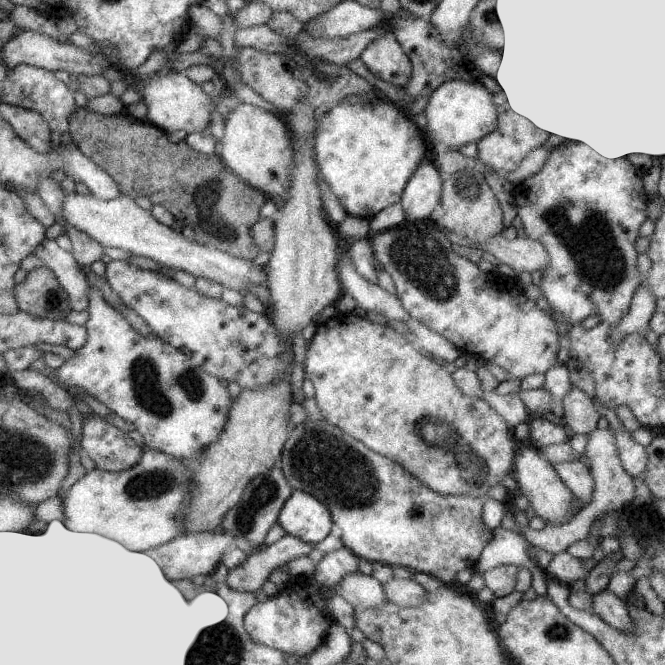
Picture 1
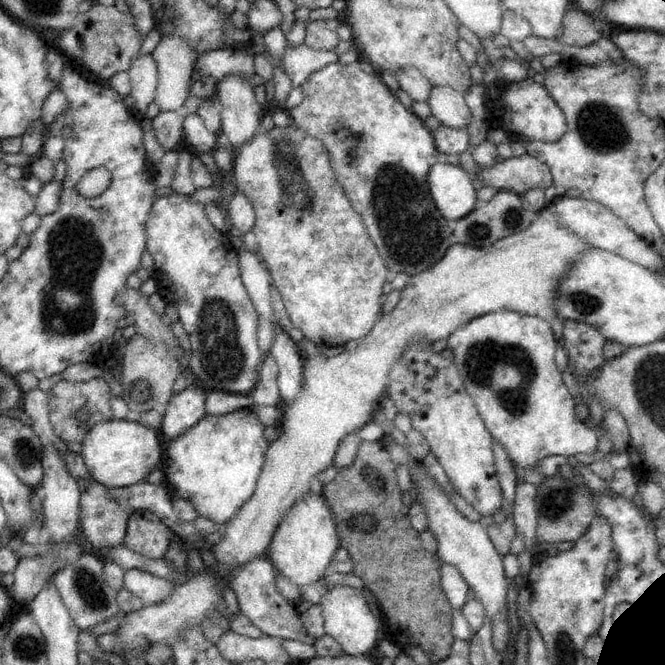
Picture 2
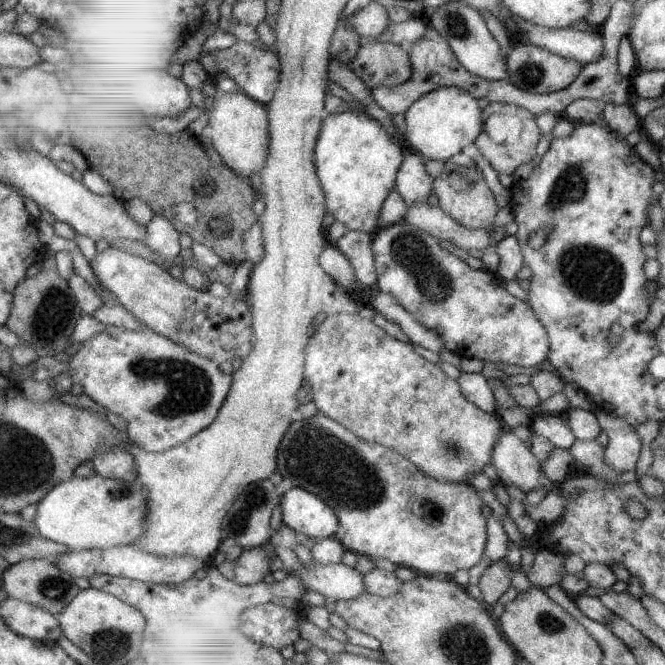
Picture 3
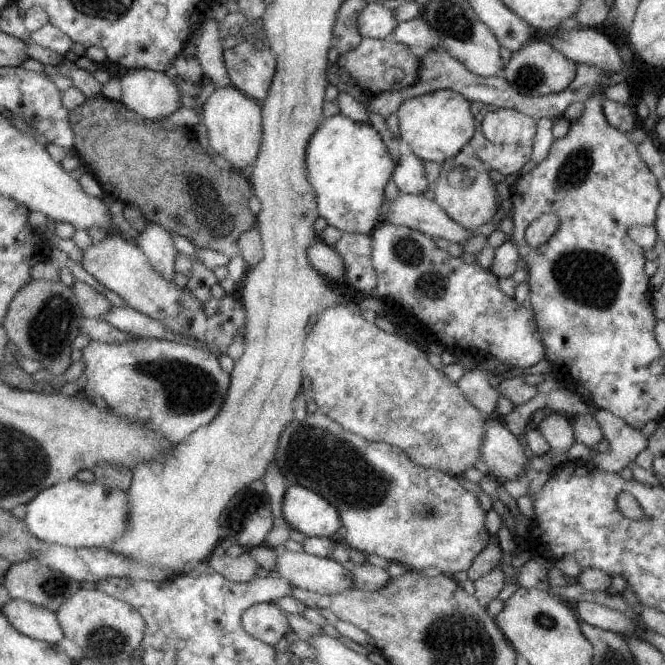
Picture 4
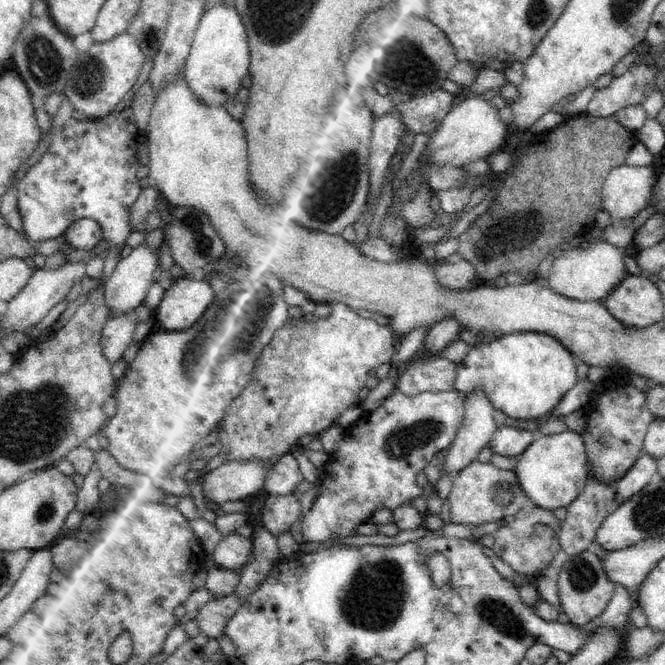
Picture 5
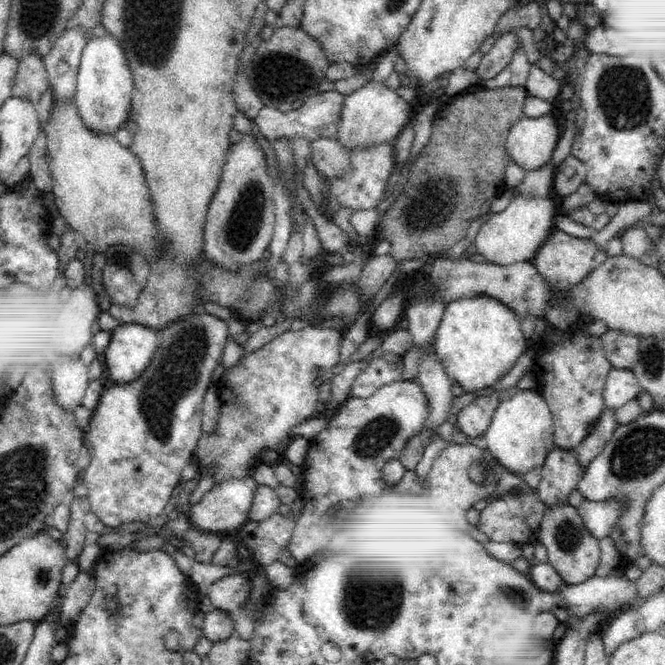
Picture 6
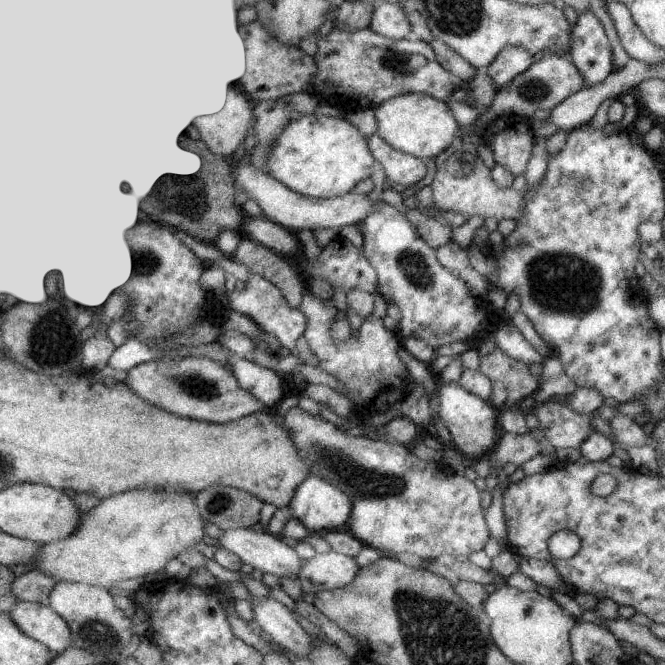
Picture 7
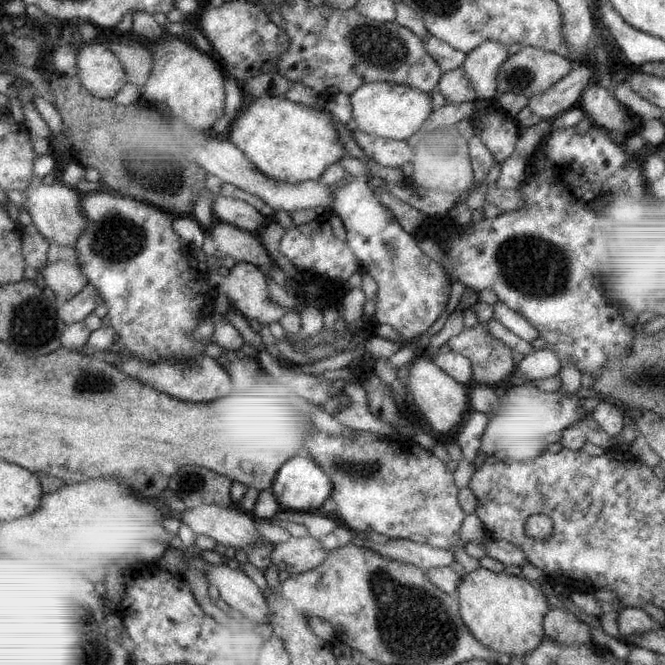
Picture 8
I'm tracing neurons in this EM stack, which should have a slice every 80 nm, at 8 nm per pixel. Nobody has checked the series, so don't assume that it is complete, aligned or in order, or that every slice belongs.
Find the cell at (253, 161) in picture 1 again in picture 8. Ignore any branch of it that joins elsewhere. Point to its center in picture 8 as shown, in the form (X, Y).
(192, 85)

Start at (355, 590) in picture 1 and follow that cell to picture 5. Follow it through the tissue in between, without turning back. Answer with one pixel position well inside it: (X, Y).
(125, 289)

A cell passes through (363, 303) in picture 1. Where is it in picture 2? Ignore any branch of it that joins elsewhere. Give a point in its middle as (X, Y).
(286, 352)

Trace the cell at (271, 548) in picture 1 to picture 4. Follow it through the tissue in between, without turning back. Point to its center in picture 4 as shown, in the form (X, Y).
(242, 569)

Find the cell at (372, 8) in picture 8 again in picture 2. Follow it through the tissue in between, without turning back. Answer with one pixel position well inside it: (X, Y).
(152, 589)

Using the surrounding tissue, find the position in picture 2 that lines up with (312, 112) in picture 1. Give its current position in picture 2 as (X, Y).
(234, 531)

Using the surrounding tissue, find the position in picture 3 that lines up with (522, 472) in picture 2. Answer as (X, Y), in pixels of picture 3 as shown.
(98, 313)

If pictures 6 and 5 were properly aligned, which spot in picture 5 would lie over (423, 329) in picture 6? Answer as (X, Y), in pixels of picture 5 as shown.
(482, 341)

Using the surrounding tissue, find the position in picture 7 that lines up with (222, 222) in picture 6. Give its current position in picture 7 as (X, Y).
(192, 406)

